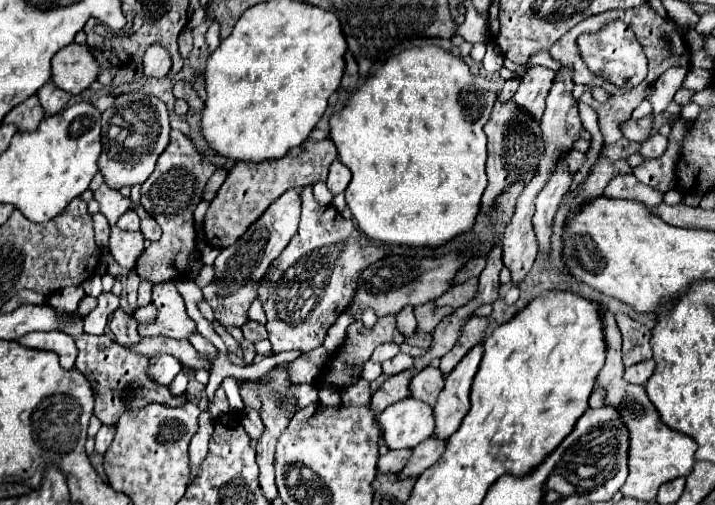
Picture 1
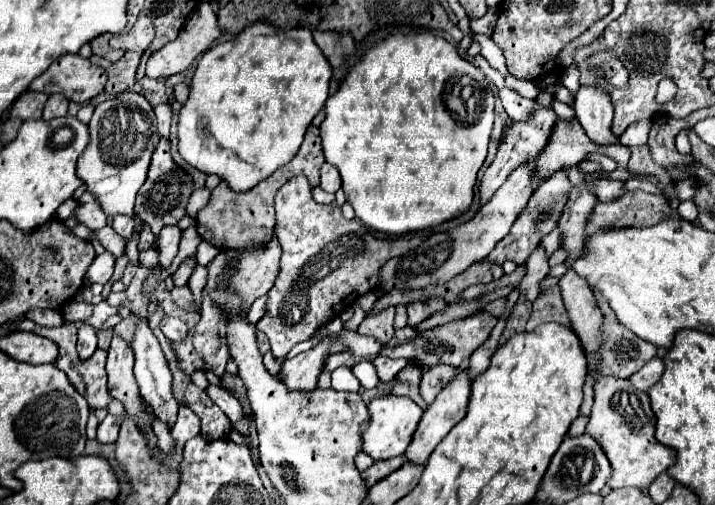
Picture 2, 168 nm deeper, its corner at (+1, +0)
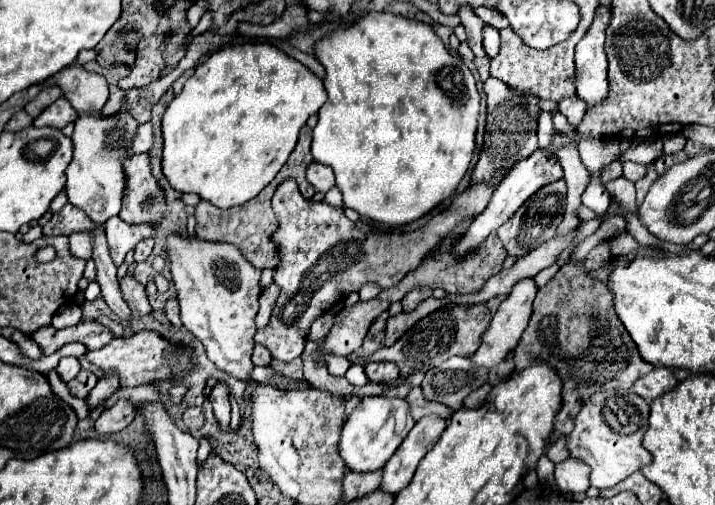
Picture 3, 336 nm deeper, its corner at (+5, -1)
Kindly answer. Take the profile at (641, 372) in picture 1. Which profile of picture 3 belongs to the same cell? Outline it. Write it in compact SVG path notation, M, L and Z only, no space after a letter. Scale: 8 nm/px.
M659 366L659 368L653 368L649 374L641 376L641 380L637 380L631 390L643 396L647 402L651 402L661 392L667 392L669 388L673 388L673 384L677 384L677 378L671 374L671 370Z

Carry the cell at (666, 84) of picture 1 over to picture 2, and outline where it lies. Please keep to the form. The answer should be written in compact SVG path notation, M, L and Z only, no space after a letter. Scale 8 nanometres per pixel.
M671 79L661 81L661 83L659 83L659 89L657 89L657 101L659 101L659 103L665 103L665 101L669 101L673 95L675 95L675 83L671 83Z

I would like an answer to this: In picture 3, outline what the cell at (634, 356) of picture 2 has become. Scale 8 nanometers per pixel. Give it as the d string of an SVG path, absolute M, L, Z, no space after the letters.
M565 264L561 266L561 270L537 292L537 298L533 302L533 314L529 320L527 330L523 332L517 348L515 348L515 368L521 370L529 364L529 360L533 356L541 356L543 360L549 360L557 372L561 372L563 376L563 408L557 414L557 426L555 432L557 434L567 434L567 418L575 418L579 414L579 410L583 408L585 400L589 400L589 396L593 396L595 392L603 392L603 390L629 390L633 386L633 382L647 374L649 370L653 370L653 364L647 364L637 346L633 344L631 336L627 334L625 326L621 324L621 320L617 318L615 310L613 310L613 294L609 292L605 282L593 280L585 270L583 264Z

